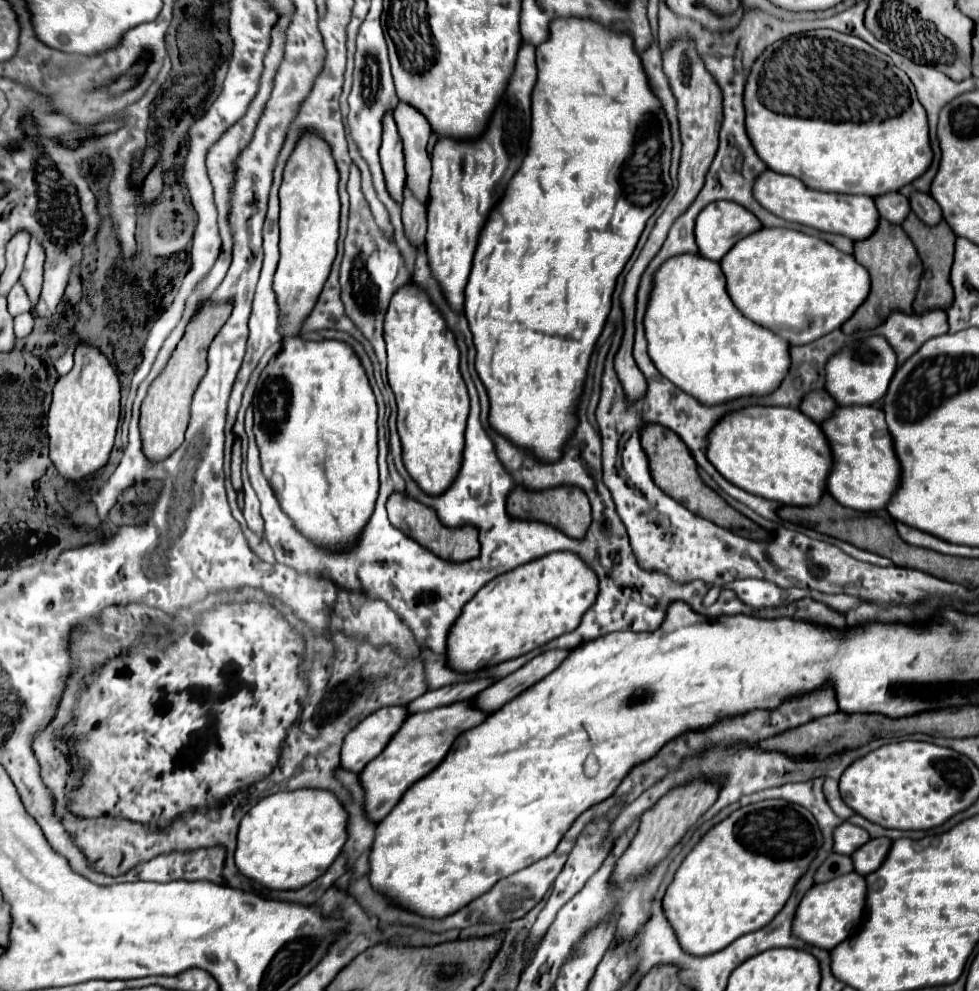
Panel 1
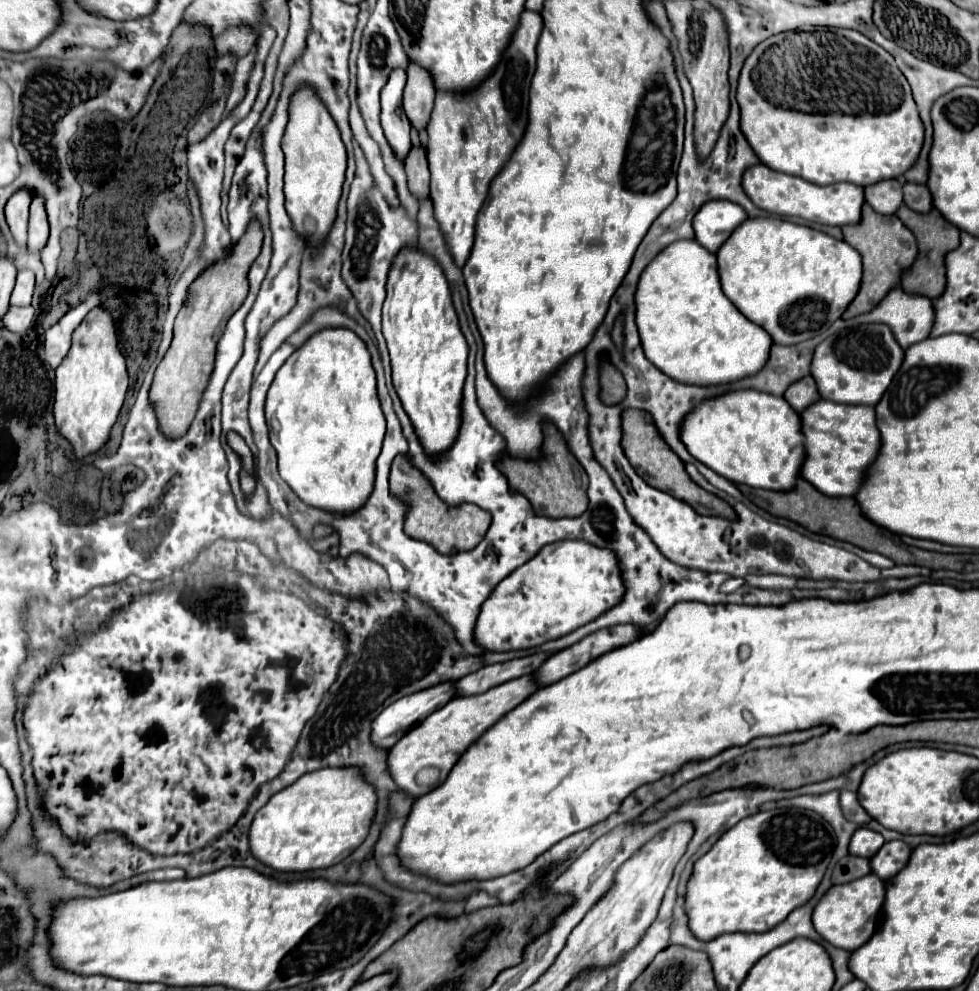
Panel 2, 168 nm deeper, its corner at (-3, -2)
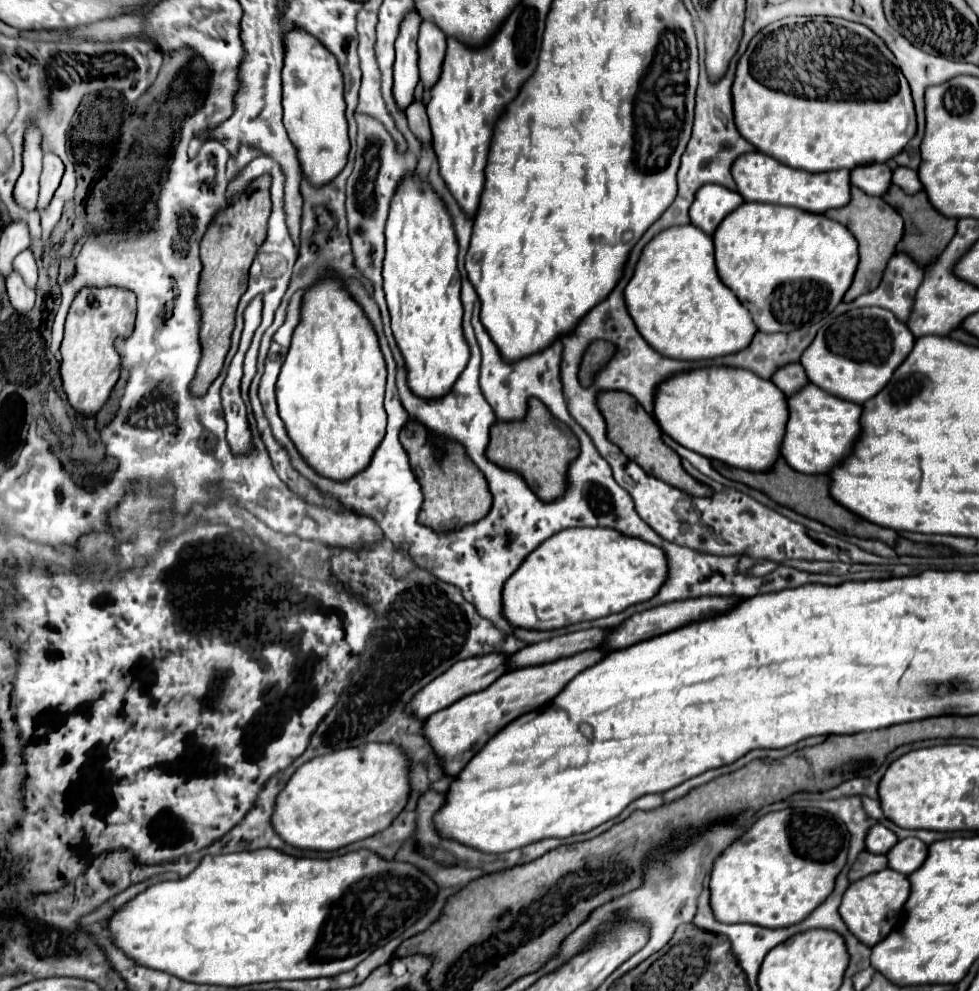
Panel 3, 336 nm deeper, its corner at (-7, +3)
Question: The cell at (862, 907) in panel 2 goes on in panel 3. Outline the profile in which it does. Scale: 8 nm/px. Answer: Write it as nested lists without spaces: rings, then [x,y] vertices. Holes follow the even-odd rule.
[[[891,868],[869,874],[849,886],[845,892],[845,898],[841,902],[839,914],[845,920],[847,928],[867,946],[875,946],[881,940],[889,936],[889,932],[901,922],[903,906],[911,894],[911,884],[909,878],[901,872],[895,872]]]

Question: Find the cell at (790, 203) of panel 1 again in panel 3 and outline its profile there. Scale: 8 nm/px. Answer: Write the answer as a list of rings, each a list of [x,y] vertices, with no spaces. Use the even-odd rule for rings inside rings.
[[[747,152],[737,156],[731,166],[731,176],[737,184],[737,192],[745,202],[771,202],[783,206],[797,206],[807,212],[823,214],[829,208],[839,208],[849,202],[849,170],[831,170],[811,174],[805,170],[789,168],[771,156],[761,152]]]

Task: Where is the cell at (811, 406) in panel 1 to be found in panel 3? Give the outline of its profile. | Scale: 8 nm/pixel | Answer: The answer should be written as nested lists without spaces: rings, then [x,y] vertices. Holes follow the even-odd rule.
[[[791,362],[791,364],[785,364],[785,366],[781,366],[779,370],[775,370],[771,382],[773,382],[785,396],[789,396],[789,394],[797,392],[799,386],[805,386],[809,380],[805,378],[803,366],[797,364],[797,362]]]

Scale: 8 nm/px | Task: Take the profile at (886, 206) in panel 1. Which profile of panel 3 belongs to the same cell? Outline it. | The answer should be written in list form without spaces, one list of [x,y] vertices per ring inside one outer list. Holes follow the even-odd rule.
[[[869,164],[869,166],[857,166],[851,170],[851,184],[861,188],[867,194],[883,196],[887,188],[891,186],[891,168],[887,164]]]

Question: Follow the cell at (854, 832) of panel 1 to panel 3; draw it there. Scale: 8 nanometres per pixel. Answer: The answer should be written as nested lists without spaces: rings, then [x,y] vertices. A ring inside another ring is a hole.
[[[875,824],[869,834],[867,834],[867,850],[873,854],[887,854],[895,844],[897,844],[897,836],[887,830],[883,824]]]

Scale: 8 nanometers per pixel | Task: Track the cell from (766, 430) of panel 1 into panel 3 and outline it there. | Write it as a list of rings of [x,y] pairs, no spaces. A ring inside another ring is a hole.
[[[729,366],[697,368],[665,378],[665,382],[655,388],[653,414],[661,430],[681,446],[743,470],[769,470],[769,466],[773,466],[773,458],[779,456],[777,442],[785,430],[785,418],[789,418],[787,398],[775,388],[773,382],[757,378],[757,374],[747,370]]]

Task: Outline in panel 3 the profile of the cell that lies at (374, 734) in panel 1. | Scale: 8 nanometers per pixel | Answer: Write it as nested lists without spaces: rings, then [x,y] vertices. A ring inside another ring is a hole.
[[[491,652],[485,656],[475,656],[475,658],[465,658],[457,664],[453,664],[447,672],[443,672],[441,676],[437,676],[429,686],[425,686],[415,698],[413,702],[407,706],[407,712],[419,718],[429,718],[431,714],[443,710],[445,706],[451,706],[453,702],[457,702],[459,698],[467,696],[467,694],[475,694],[485,690],[487,686],[491,686],[499,674],[503,676],[509,670],[509,656],[503,652]]]

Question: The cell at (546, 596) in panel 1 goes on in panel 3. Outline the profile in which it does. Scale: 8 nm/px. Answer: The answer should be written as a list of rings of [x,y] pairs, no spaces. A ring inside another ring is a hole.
[[[567,528],[545,540],[533,550],[503,588],[503,614],[513,626],[553,630],[583,620],[623,612],[625,608],[651,600],[665,584],[669,574],[667,556],[659,546],[645,540],[619,534],[613,528]]]

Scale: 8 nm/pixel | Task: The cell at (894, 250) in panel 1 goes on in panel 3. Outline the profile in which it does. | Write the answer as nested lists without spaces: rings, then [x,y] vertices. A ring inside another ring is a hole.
[[[855,186],[851,188],[851,200],[849,200],[847,206],[837,208],[837,210],[827,210],[825,214],[829,218],[841,222],[855,236],[855,240],[859,242],[859,266],[855,270],[855,276],[853,276],[853,282],[851,282],[849,290],[843,296],[845,302],[851,302],[857,296],[861,296],[869,290],[875,290],[879,286],[885,264],[893,256],[895,246],[903,236],[903,218],[899,216],[899,212],[895,208],[891,208],[887,202],[883,202],[883,198],[869,196]]]

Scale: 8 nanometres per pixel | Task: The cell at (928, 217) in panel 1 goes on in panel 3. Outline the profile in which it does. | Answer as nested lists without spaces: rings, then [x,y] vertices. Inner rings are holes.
[[[897,166],[893,170],[893,184],[897,184],[905,194],[917,194],[923,186],[919,182],[919,176],[915,170],[911,168],[903,168],[903,166]]]

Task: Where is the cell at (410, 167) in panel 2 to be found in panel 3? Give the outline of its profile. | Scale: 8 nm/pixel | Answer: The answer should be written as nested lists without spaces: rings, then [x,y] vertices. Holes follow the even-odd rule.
[[[413,100],[407,110],[407,120],[409,120],[409,128],[413,130],[413,134],[421,140],[421,142],[429,142],[431,140],[431,128],[429,128],[429,118],[425,112],[425,104],[421,100]]]

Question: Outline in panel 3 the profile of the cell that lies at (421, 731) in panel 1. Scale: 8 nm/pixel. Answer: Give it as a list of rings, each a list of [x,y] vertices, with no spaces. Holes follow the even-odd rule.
[[[593,648],[593,650],[585,650],[581,654],[575,654],[569,658],[559,658],[555,662],[547,662],[541,666],[525,666],[521,670],[507,672],[497,682],[493,682],[489,688],[469,694],[469,696],[457,700],[455,704],[439,710],[437,714],[429,716],[425,734],[427,734],[435,754],[439,754],[439,758],[443,760],[445,772],[449,776],[457,776],[463,770],[463,766],[501,728],[505,728],[515,718],[549,704],[565,688],[565,684],[569,680],[573,680],[579,672],[587,670],[589,666],[595,666],[597,662],[601,662],[607,654],[609,654],[609,650],[605,650],[605,648],[603,650]]]

